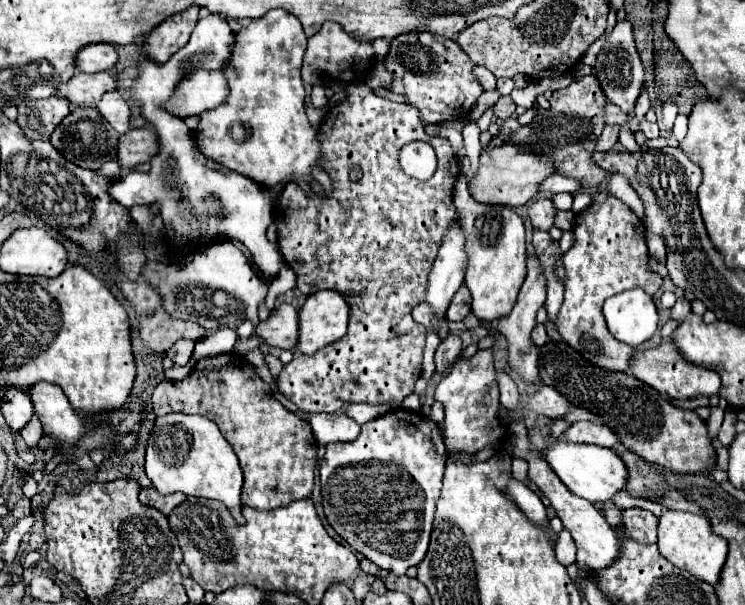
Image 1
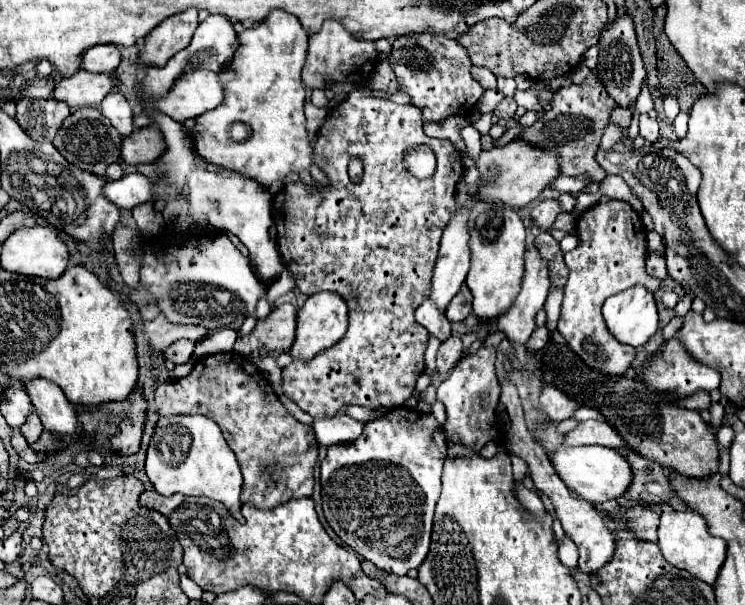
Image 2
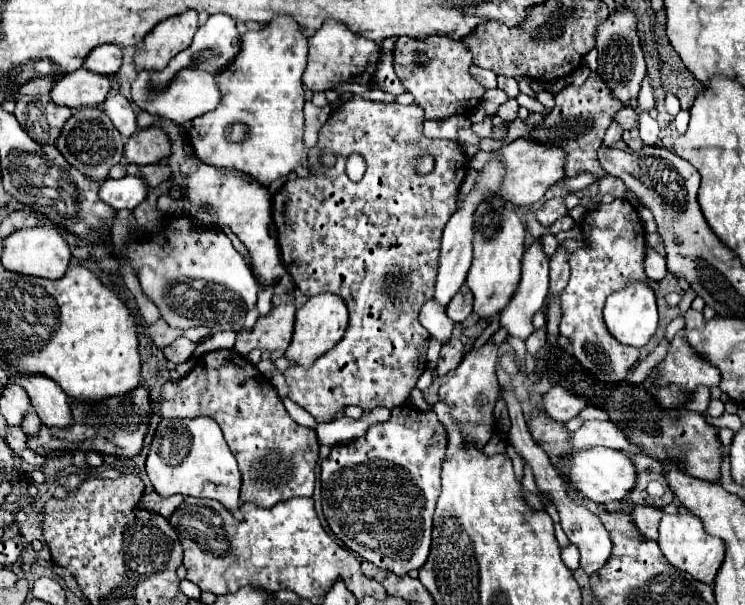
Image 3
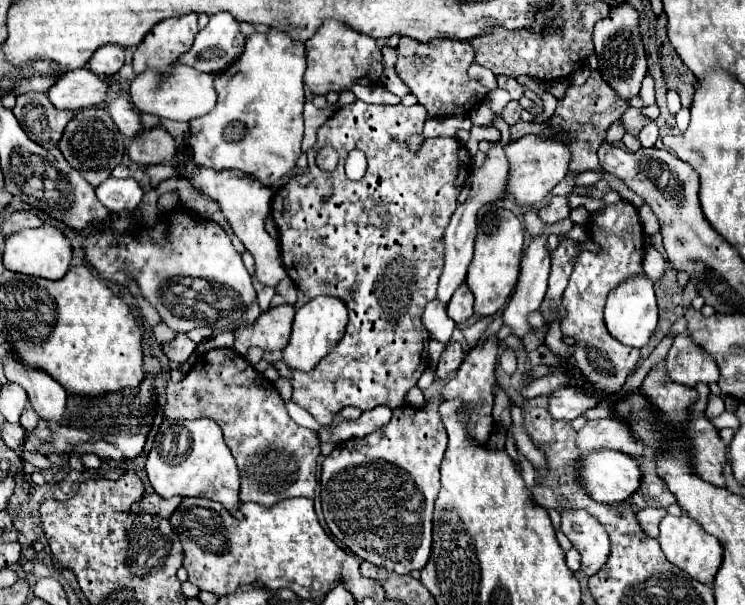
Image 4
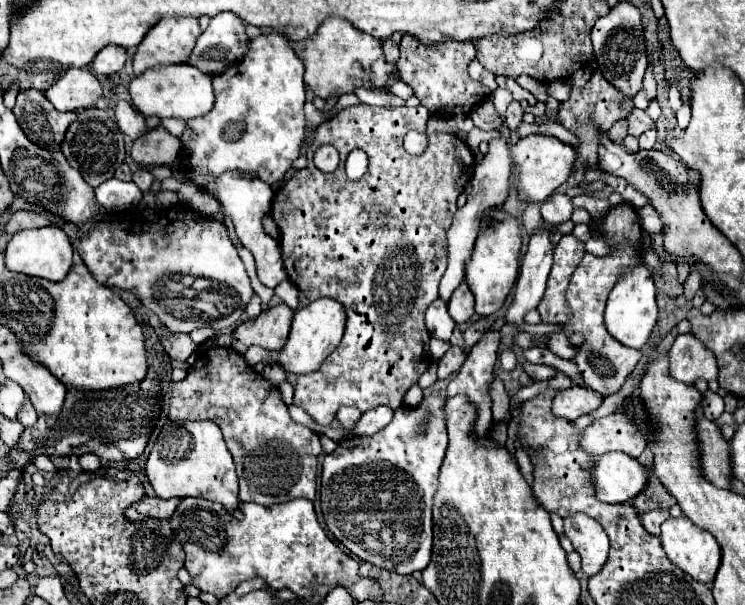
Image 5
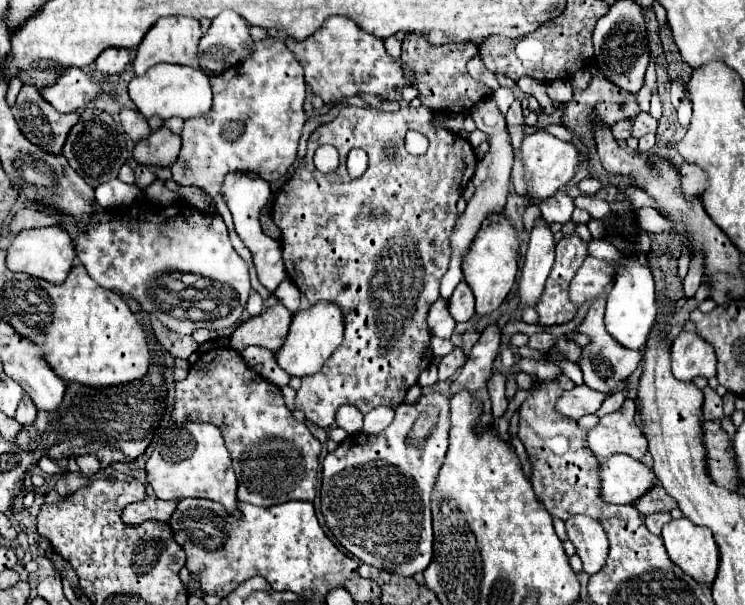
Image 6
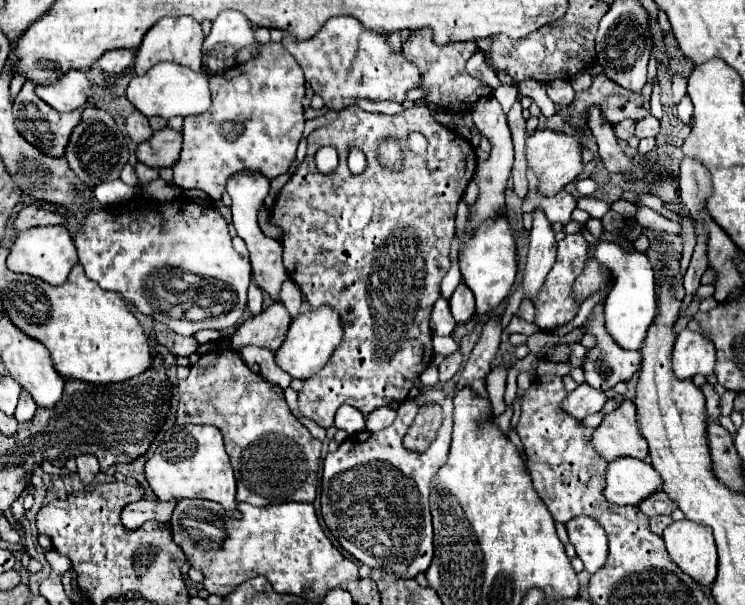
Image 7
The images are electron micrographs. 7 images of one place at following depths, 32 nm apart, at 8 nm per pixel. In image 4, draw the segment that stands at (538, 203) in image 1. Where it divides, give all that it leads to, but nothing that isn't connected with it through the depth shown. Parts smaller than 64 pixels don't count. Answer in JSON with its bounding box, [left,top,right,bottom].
[538,196,570,224]

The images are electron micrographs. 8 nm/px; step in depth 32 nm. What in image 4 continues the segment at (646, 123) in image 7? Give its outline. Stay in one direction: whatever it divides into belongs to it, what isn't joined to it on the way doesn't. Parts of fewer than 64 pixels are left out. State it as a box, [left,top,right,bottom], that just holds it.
[620,108,644,134]

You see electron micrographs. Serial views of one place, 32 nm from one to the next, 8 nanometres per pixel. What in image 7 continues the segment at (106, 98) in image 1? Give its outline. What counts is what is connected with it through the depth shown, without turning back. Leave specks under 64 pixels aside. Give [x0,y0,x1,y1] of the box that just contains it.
[124,110,152,144]

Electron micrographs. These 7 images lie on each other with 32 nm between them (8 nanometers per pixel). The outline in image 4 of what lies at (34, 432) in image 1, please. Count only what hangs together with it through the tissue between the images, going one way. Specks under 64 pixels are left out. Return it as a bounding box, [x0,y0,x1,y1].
[20,404,38,432]

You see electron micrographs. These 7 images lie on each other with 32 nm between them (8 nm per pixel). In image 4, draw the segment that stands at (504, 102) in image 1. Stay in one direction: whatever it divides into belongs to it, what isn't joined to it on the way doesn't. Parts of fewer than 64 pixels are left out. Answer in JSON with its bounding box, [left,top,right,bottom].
[500,100,520,126]

